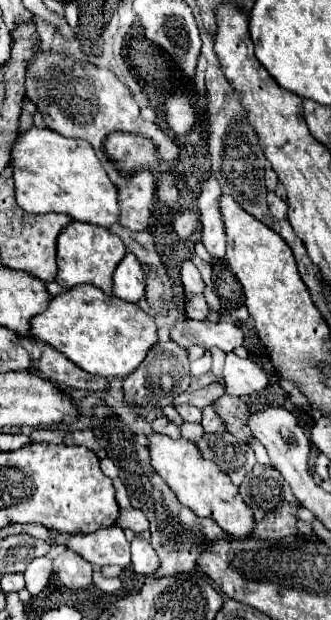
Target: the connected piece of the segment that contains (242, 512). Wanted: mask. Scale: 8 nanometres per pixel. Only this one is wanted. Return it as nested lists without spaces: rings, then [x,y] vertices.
[[[151,433],[149,439],[149,455],[151,455],[151,467],[157,471],[165,483],[175,491],[177,499],[187,505],[193,513],[199,517],[213,519],[223,531],[227,531],[233,537],[247,537],[253,529],[253,513],[241,499],[237,487],[233,481],[213,463],[201,457],[201,451],[197,451],[197,445],[185,437],[181,439],[169,439],[167,435]]]

